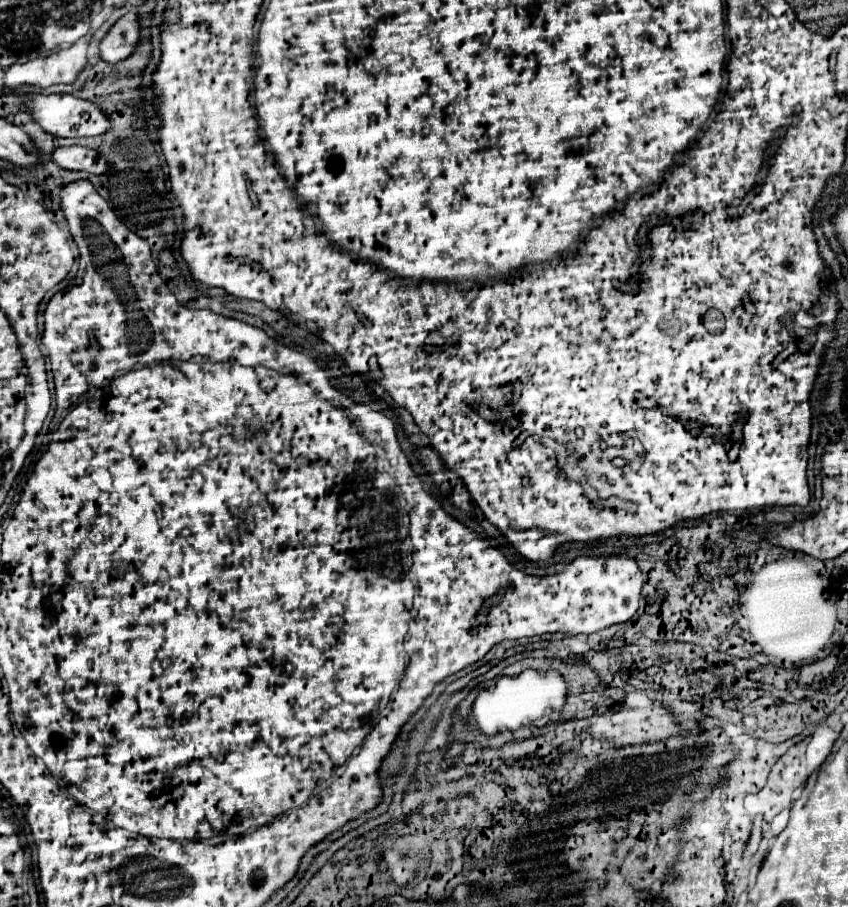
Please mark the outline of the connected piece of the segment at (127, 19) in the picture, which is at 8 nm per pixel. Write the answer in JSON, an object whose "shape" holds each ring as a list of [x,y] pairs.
{"shape":[[[129,11],[125,17],[121,17],[113,29],[107,33],[107,37],[101,41],[101,59],[107,63],[119,63],[133,55],[137,43],[141,37],[139,27],[139,13]]]}

